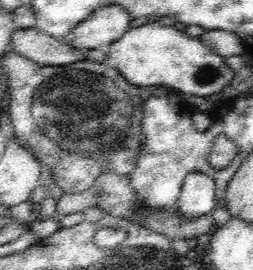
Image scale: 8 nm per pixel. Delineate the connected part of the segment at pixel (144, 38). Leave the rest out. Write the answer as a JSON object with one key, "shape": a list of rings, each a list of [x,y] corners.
{"shape":[[[146,23],[142,27],[133,25],[106,51],[106,61],[120,71],[128,83],[140,87],[160,85],[190,95],[208,97],[219,95],[223,87],[230,85],[235,74],[228,67],[225,58],[206,49],[199,38],[189,37],[186,33],[176,31],[174,27],[164,27],[160,23]]]}

